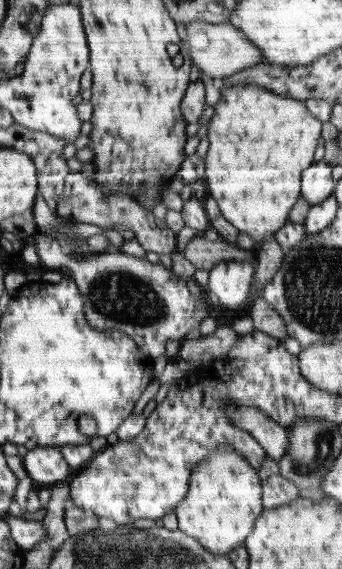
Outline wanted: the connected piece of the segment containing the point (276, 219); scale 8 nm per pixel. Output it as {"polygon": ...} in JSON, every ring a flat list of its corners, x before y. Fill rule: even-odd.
{"polygon":[[234,84,220,88,214,115,208,124,208,151,205,183,224,216,236,229,252,237,256,247,273,239,276,231,288,223,290,207,300,198,300,173,312,166,322,123,308,111,305,100,295,100,259,85]]}

